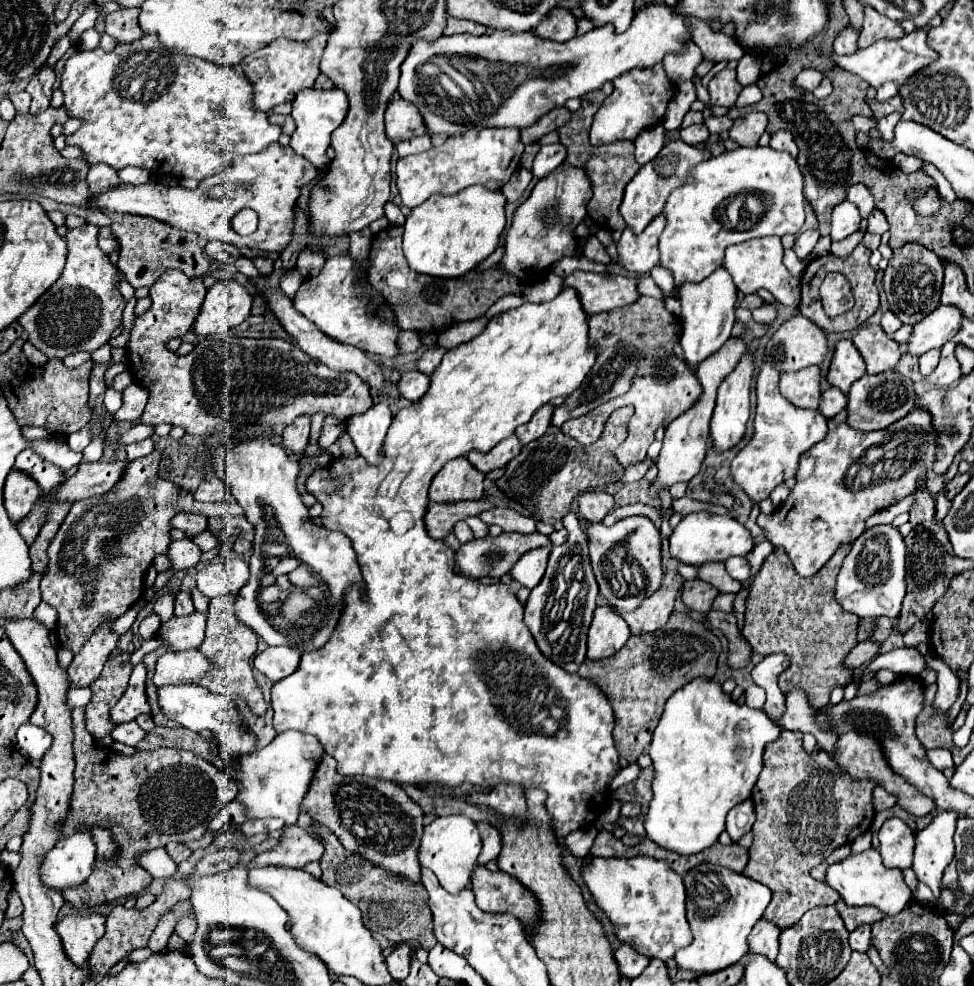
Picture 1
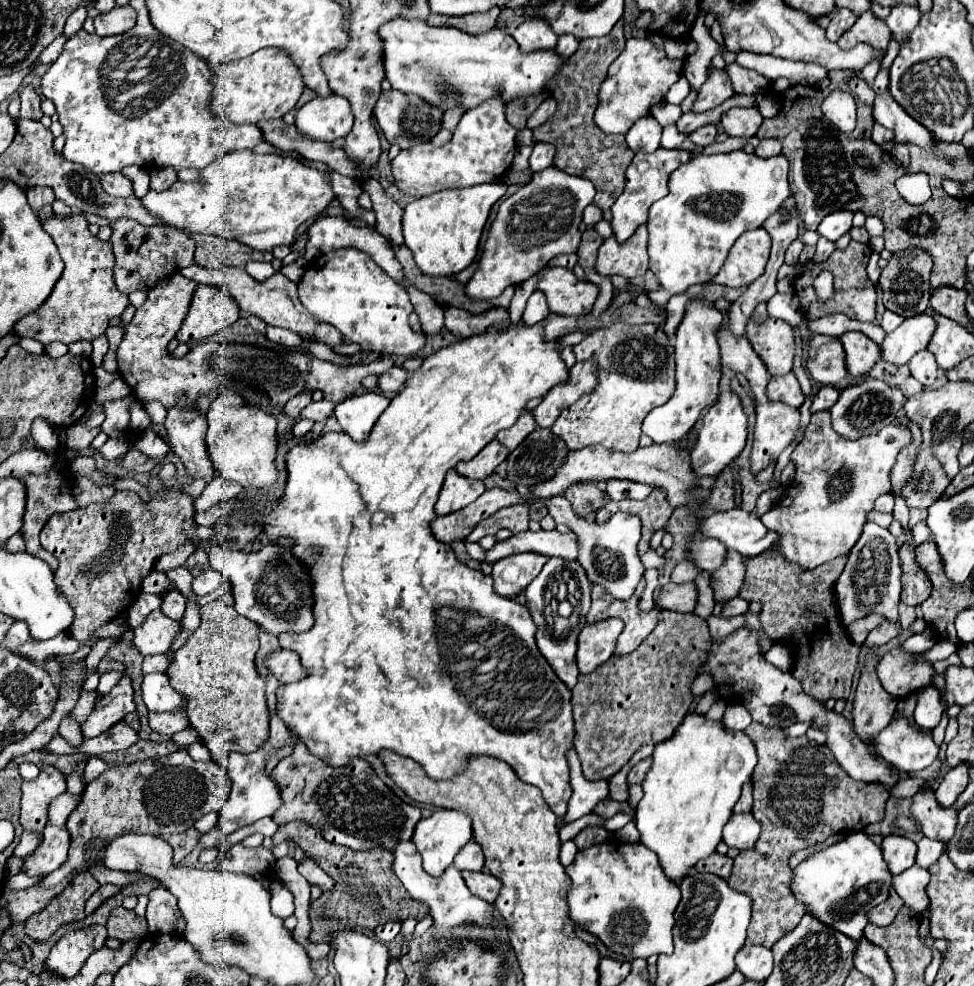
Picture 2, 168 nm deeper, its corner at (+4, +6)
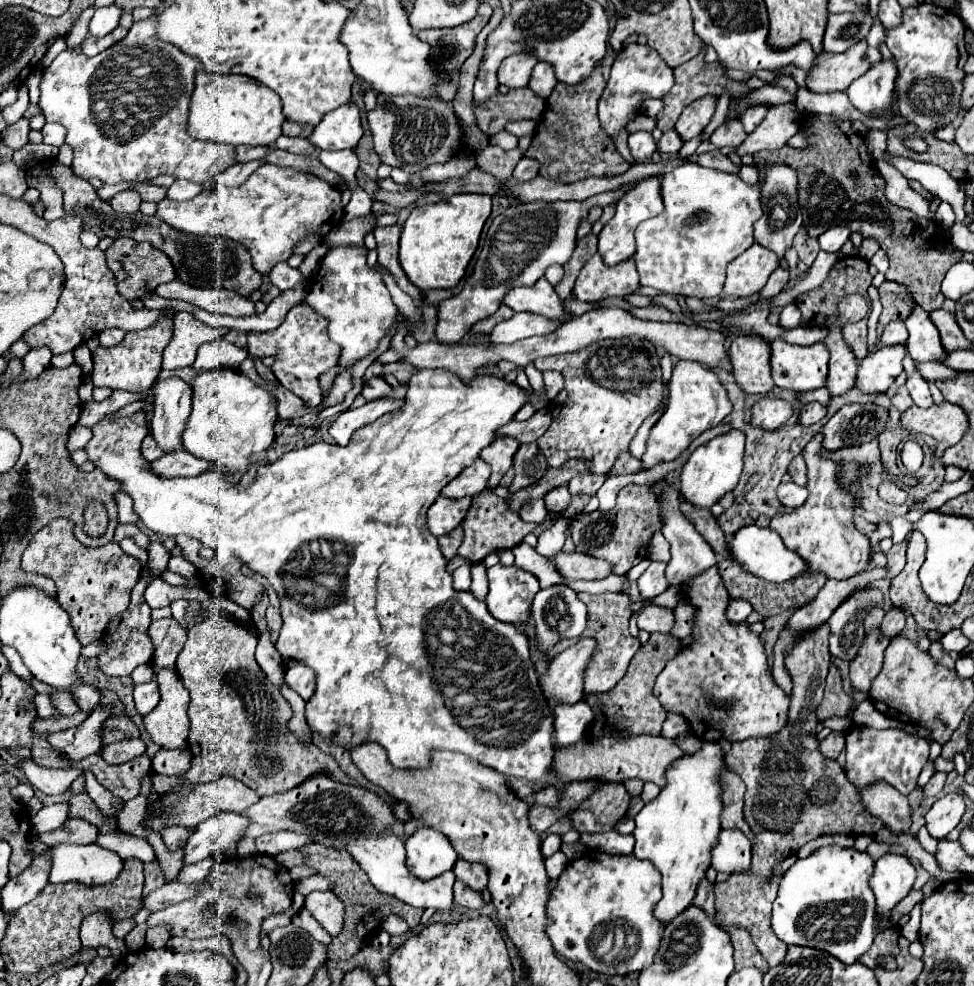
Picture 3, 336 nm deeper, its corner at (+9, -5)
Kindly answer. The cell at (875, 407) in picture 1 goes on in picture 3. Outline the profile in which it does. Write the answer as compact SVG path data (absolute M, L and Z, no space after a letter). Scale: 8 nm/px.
M878 404L842 406L822 428L822 446L832 452L874 440L888 422L888 410Z

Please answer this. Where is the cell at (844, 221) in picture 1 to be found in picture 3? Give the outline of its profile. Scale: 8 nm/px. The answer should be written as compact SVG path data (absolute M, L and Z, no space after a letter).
M834 226L834 228L828 228L818 240L820 240L822 250L838 252L848 238L850 238L850 230L846 226Z

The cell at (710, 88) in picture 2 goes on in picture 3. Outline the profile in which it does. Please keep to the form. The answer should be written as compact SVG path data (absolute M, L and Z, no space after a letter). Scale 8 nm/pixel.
M700 98L684 108L674 130L678 132L680 138L684 138L684 142L688 142L700 136L704 126L710 122L714 110L716 110L716 102L712 102L712 98Z

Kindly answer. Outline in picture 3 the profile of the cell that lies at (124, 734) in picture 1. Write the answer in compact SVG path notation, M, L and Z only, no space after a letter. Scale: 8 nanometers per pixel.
M136 738L136 740L124 740L124 742L116 742L112 746L104 746L104 750L100 754L106 758L108 764L124 764L144 752L146 752L144 740Z

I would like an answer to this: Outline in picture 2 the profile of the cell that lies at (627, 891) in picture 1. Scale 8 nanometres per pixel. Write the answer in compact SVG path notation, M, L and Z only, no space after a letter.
M601 843L587 847L577 853L575 861L567 867L567 873L571 875L571 889L569 889L569 915L575 923L583 925L587 931L595 933L613 953L623 955L625 959L637 959L637 957L649 957L649 955L661 955L673 951L673 927L675 927L675 909L679 905L679 885L671 881L661 863L659 857L649 851L643 843Z

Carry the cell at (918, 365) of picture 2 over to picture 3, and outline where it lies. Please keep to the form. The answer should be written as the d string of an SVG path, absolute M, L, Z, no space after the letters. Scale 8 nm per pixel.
M904 356L904 370L908 372L908 390L910 390L910 396L914 400L916 406L920 408L930 408L932 406L932 396L930 396L930 390L928 390L928 382L920 376L920 372L916 370L916 364L910 356Z

